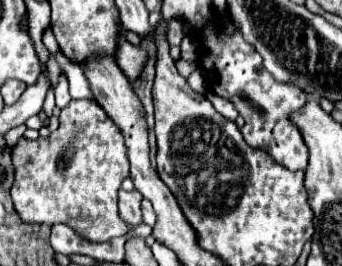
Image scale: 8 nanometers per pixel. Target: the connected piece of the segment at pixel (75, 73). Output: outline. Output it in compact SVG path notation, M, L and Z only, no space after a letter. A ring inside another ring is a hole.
M60 51L54 54L54 58L56 62L58 62L58 66L60 66L60 68L66 72L66 76L68 76L70 96L72 96L72 98L94 98L92 92L90 92L90 88L88 88L88 84L86 84L86 78L84 78L84 74L82 74L82 68L80 68L76 62L68 60Z

